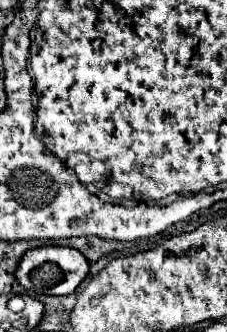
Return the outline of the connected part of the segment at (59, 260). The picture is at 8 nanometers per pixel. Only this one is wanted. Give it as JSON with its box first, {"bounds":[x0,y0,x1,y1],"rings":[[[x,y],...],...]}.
{"bounds":[17,247,89,295],"rings":[[[37,247],[29,249],[21,263],[17,265],[17,283],[25,291],[33,291],[39,295],[69,295],[77,289],[77,285],[87,277],[89,261],[71,247]]]}

